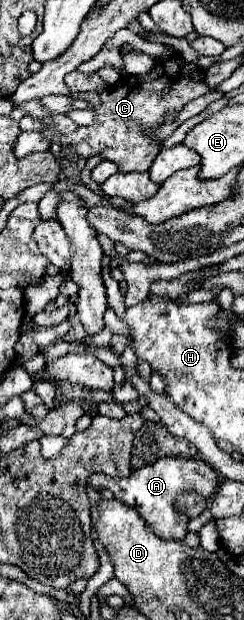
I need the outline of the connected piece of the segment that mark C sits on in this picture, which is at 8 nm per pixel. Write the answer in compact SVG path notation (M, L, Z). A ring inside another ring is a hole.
M180 55L154 59L154 67L146 75L126 75L120 83L106 85L100 95L100 107L94 109L94 123L78 127L72 135L56 137L62 149L72 155L90 159L98 155L104 161L118 165L120 173L148 171L156 155L160 153L160 141L150 135L166 123L166 115L180 111L188 101L208 93L210 87L204 81L204 71L198 63L188 63Z

